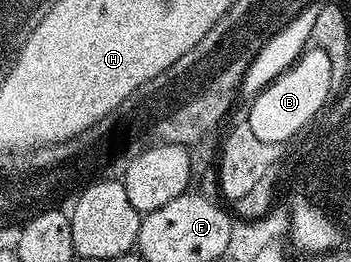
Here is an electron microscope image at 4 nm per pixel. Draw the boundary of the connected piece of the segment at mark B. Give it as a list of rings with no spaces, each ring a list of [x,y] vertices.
[[[306,48],[285,73],[278,75],[261,93],[252,98],[253,106],[249,109],[247,123],[251,131],[255,131],[255,139],[263,143],[279,143],[291,139],[295,131],[299,131],[301,124],[309,122],[309,113],[313,113],[313,109],[317,109],[321,101],[325,101],[325,89],[329,89],[329,59],[319,48]]]

